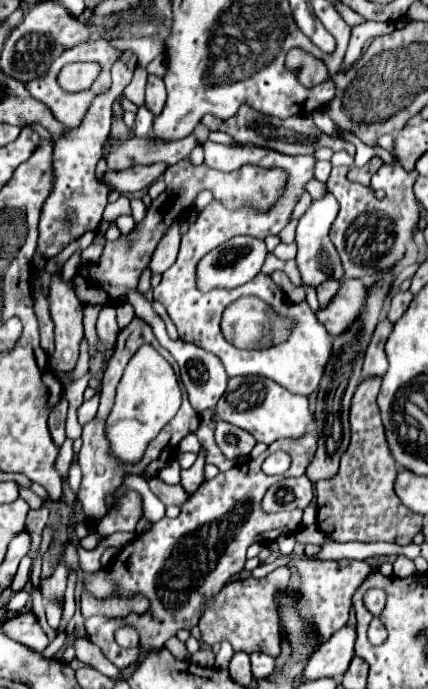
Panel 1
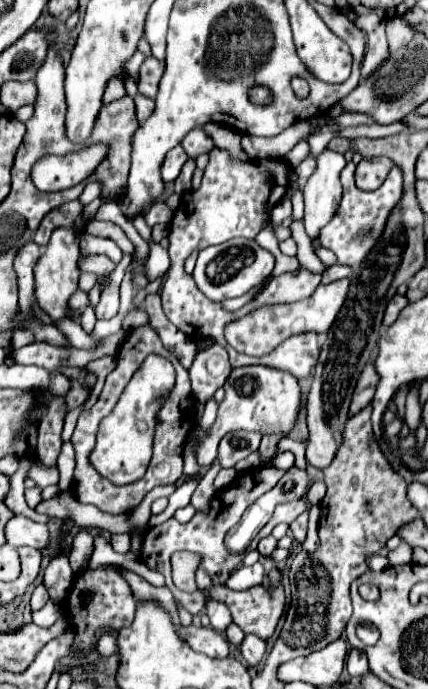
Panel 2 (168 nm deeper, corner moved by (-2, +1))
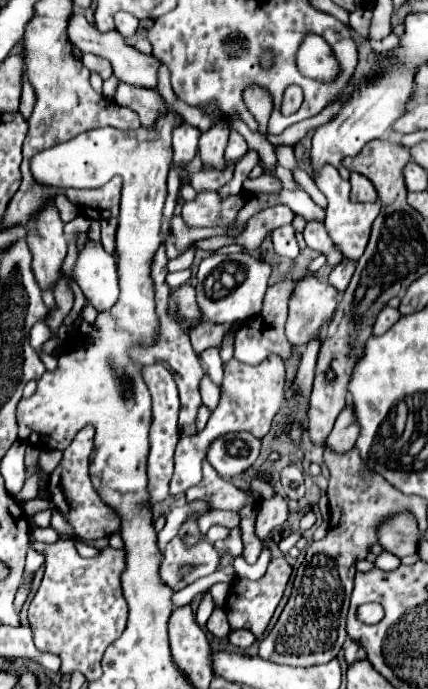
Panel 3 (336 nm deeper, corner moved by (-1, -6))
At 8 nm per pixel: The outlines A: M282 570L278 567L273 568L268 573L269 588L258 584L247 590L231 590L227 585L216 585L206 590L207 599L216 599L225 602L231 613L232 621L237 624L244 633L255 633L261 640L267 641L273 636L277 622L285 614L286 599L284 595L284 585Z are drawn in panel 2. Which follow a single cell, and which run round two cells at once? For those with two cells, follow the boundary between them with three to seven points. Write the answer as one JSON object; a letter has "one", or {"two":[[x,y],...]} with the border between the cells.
{"A":"one"}

